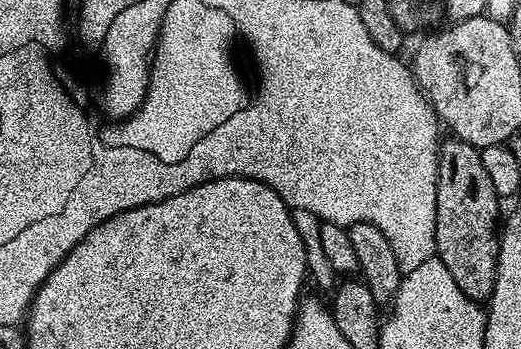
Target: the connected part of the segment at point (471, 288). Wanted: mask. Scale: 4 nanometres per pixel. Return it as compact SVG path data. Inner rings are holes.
M458 138L450 139L439 145L435 256L445 262L449 274L453 274L453 280L470 300L487 302L495 288L501 239L495 219L499 216L501 197L493 190L480 149Z

